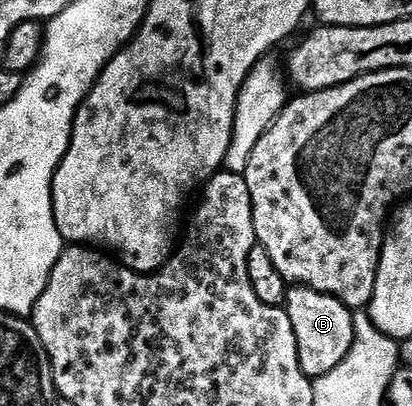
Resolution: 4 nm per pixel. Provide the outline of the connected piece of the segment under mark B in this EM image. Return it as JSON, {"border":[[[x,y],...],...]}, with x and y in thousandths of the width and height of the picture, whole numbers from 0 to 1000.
{"border":[[[714,704],[694,717],[689,761],[709,788],[709,808],[718,808],[728,906],[738,906],[752,933],[806,916],[806,906],[816,906],[816,897],[845,877],[859,845],[859,773],[850,756],[806,729],[750,714],[743,704]]]}

